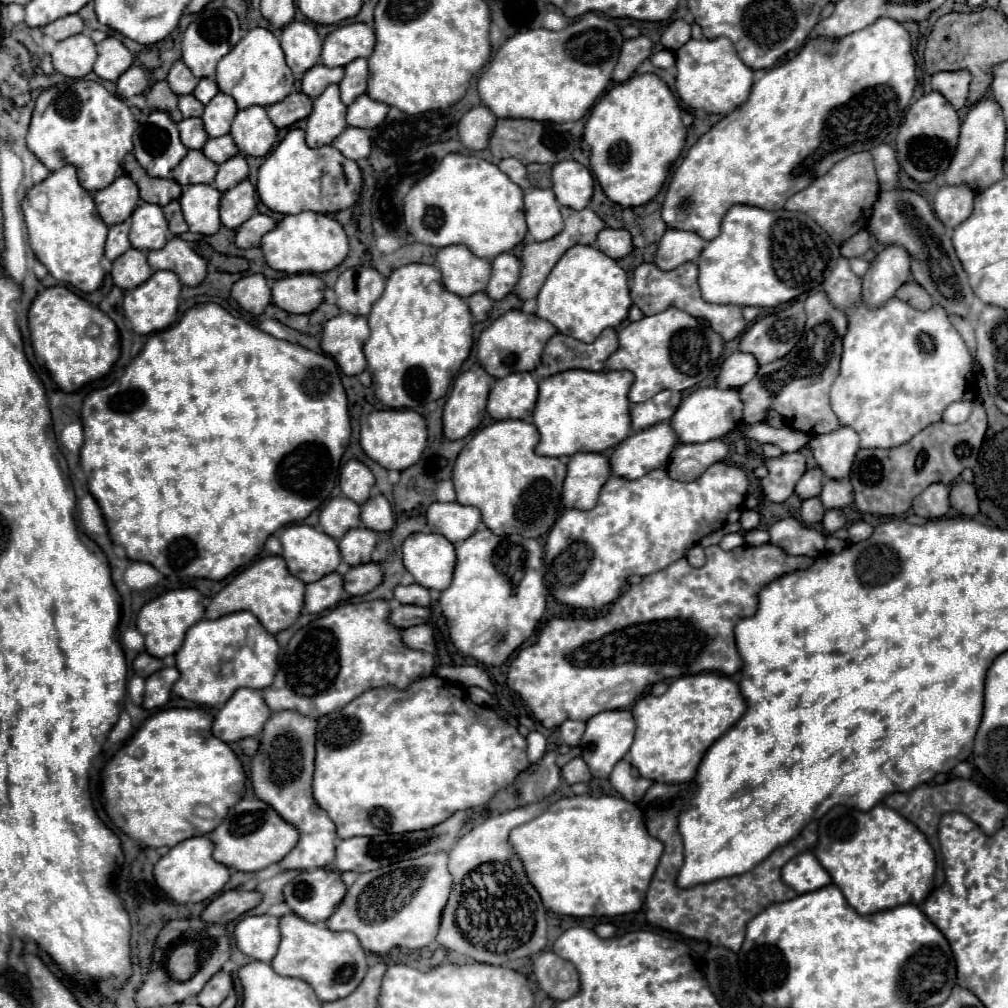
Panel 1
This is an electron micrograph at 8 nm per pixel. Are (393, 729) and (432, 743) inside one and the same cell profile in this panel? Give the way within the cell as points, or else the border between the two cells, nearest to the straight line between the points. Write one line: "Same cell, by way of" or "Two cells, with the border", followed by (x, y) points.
Same cell, by way of (414, 732)

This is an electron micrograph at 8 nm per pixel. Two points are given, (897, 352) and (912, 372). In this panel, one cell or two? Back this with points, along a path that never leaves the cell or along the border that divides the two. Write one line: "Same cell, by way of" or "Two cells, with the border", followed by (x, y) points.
Same cell, by way of (898, 366)

